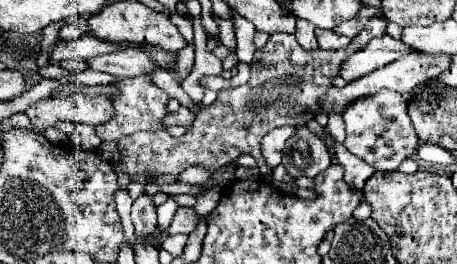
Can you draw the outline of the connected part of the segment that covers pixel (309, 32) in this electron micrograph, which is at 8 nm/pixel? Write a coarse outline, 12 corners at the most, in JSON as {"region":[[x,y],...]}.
{"region":[[296,22],[294,36],[304,50],[316,50],[314,26]]}

